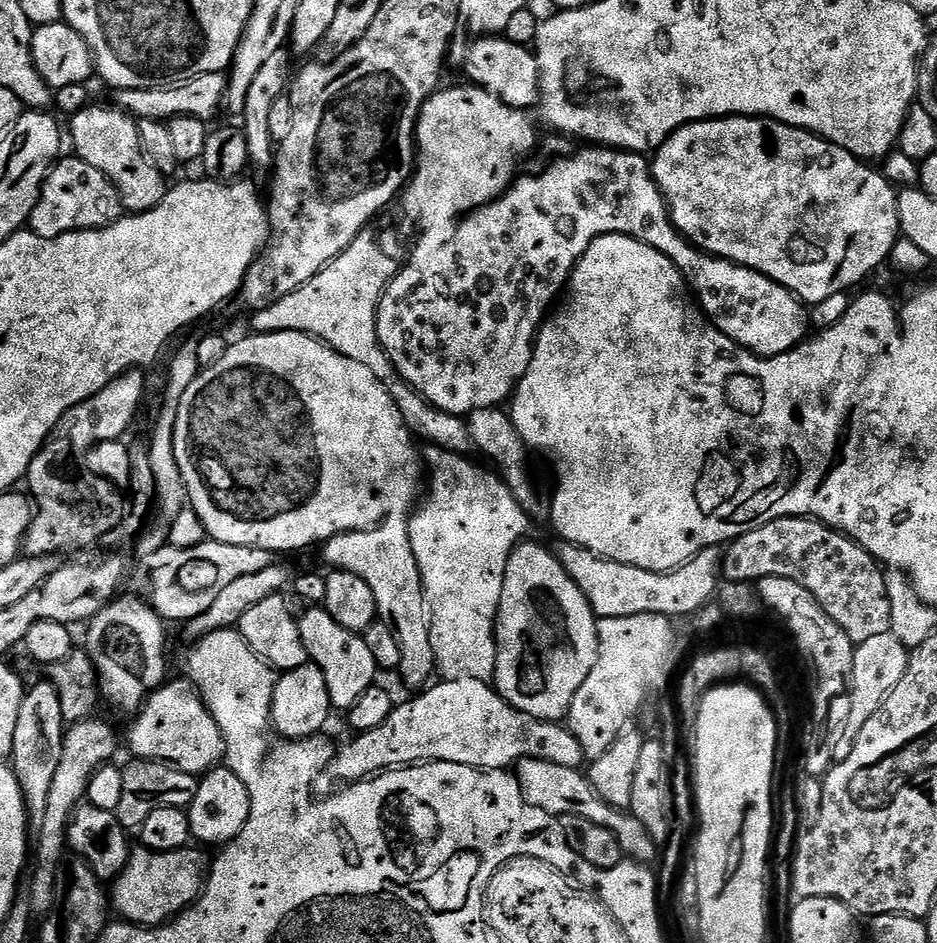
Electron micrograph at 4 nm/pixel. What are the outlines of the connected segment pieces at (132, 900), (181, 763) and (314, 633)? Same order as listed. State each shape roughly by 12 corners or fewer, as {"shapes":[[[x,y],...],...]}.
{"shapes":[[[136,846],[110,888],[130,924],[169,923],[210,871],[196,846]],[[187,679],[145,700],[131,755],[204,774],[224,739]],[[323,606],[299,617],[308,659],[326,674],[333,709],[377,683],[363,635]]]}

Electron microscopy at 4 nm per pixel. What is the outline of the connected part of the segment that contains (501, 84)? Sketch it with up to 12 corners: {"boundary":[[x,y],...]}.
{"boundary":[[477,39],[464,68],[511,108],[539,101],[540,67],[525,45]]}

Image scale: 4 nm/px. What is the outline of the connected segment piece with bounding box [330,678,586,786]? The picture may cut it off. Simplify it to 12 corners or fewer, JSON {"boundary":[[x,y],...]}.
{"boundary":[[441,679],[337,751],[347,786],[394,768],[580,768],[567,726],[487,680]]}

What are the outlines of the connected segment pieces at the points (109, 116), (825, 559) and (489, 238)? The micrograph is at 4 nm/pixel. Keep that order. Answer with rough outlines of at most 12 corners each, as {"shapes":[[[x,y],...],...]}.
{"shapes":[[[115,106],[71,117],[75,155],[129,213],[160,205],[166,177]],[[807,516],[731,541],[725,581],[798,582],[853,645],[892,631],[885,573]],[[641,153],[521,175],[384,291],[388,360],[500,408],[599,236],[666,254],[753,357],[805,343],[778,282],[696,247]]]}

